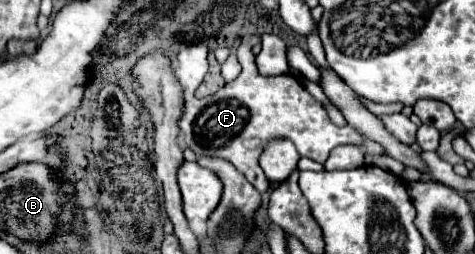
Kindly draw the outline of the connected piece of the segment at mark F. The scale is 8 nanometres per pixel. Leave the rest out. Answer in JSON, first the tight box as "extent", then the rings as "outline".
{"extent":[174,36,362,190],"outline":[[[246,36],[236,50],[242,72],[236,80],[222,86],[216,94],[206,98],[196,98],[194,92],[202,84],[208,71],[208,48],[205,44],[183,46],[178,52],[174,76],[182,86],[184,110],[178,120],[182,134],[186,134],[186,146],[194,150],[196,156],[218,156],[232,162],[246,180],[258,190],[268,188],[266,174],[258,166],[258,156],[264,144],[276,136],[290,138],[296,150],[306,158],[316,162],[326,162],[330,150],[340,144],[360,144],[362,138],[352,130],[352,126],[338,128],[330,122],[326,110],[308,94],[308,90],[290,74],[262,76],[256,68],[252,44],[260,42],[260,36]]]}

